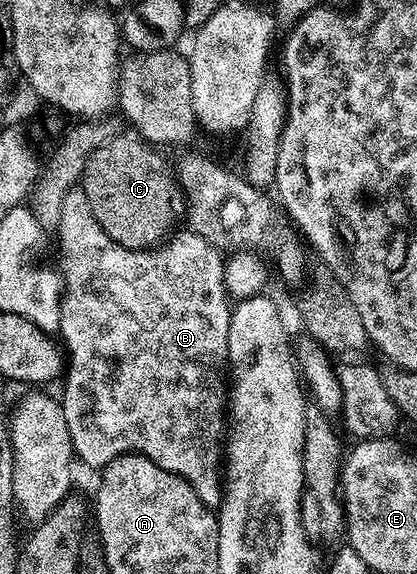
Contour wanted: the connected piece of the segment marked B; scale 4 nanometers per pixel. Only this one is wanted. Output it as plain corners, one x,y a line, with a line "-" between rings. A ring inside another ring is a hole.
77,186
70,188
61,202
61,218
56,228
57,240
61,243
61,256
65,259
62,264
59,264
63,285
59,336
65,339
64,351
68,355
69,352
73,355
70,360
69,357
67,360
67,375
64,377
64,380
66,379
65,389
59,392
59,399
63,418
67,422
69,440
73,443
74,457
82,460
87,466
100,470
112,462
116,456
122,454
145,456
151,462
155,462
155,466
176,476
182,476
197,491
197,495
204,504
220,505
223,476
219,469
223,464
223,433
227,428
227,392
224,387
221,389
221,372
223,376
223,369
226,367
229,355
227,330
229,329
231,308
227,303
219,305
217,312
213,309
213,300
219,299
220,296
222,298
223,290
219,281
219,262
217,264
217,256
213,253
212,246
209,245
210,241
199,235
198,232
184,230
185,232
174,231
168,239
156,245
155,250
119,246
114,240
107,238
103,226
99,226
99,222
95,222
95,214
91,214
87,194

